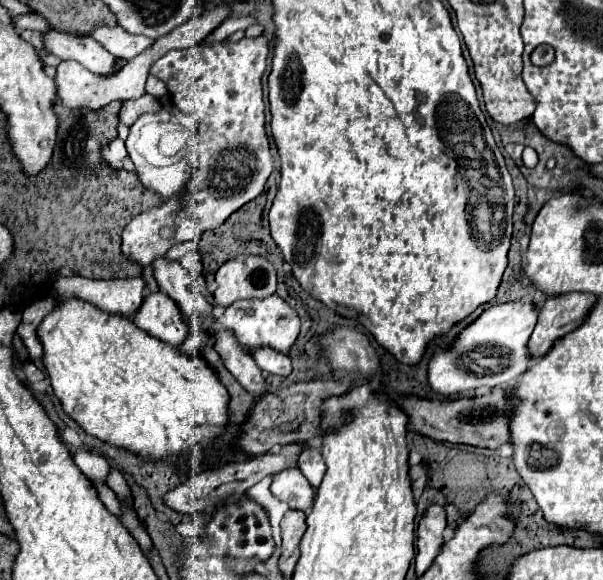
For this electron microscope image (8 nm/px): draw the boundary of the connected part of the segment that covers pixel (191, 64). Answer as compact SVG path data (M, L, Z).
M254 37L254 39L242 39L238 43L214 43L210 47L196 45L192 49L172 49L164 57L160 57L156 63L152 63L150 75L162 79L168 85L172 103L180 111L194 115L204 125L206 135L210 135L210 145L206 151L202 151L194 177L188 183L184 209L180 209L178 203L166 201L162 207L136 215L124 227L122 251L128 259L148 265L154 259L162 257L176 243L190 241L190 239L198 241L204 231L218 227L230 213L242 207L242 199L244 203L248 203L262 193L264 183L268 175L272 173L272 155L270 155L270 143L264 129L266 121L264 121L264 103L262 103L262 75L266 71L266 57L268 57L268 41L264 37Z

